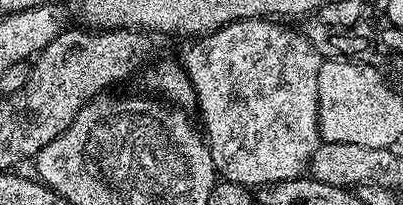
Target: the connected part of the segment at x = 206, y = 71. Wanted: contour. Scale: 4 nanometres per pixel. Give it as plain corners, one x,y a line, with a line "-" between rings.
267,16
257,18
243,18
239,22
230,22
228,26
223,26
220,30
215,30
212,34
205,34
202,38
192,41
187,50
187,55
181,58
183,68
186,70
189,80
193,84
195,93
195,106
199,114
203,117
201,130
207,140
207,147
211,150
213,164
216,175
224,182
236,182
248,188
258,188
268,186
281,180
293,180
300,177
310,167
311,157
321,145
319,137
319,73
323,67
325,59
309,44
304,33
290,30
287,26
278,26
278,21

